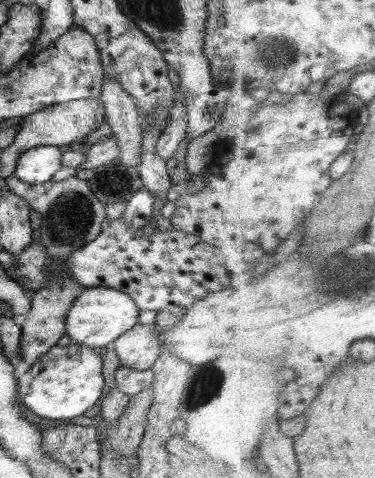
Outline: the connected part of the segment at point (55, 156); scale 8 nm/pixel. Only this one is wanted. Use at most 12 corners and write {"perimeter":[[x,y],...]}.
{"perimeter":[[32,147],[15,175],[28,184],[50,181],[62,165],[60,147]]}

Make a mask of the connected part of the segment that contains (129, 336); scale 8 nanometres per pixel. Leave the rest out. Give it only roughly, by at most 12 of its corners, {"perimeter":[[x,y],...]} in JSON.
{"perimeter":[[155,323],[114,341],[120,366],[148,370],[161,357]]}

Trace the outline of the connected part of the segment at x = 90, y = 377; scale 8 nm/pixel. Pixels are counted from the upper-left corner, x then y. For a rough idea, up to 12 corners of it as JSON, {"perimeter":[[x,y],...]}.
{"perimeter":[[56,344],[20,376],[17,396],[48,420],[102,396],[102,358]]}

